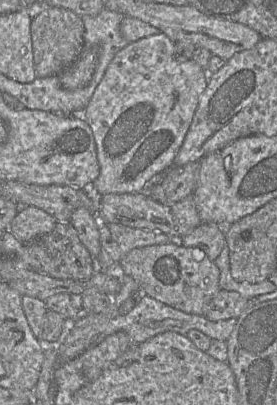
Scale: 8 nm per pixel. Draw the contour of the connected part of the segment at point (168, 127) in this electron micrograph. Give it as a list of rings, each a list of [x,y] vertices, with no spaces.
[[[162,32],[148,36],[129,43],[121,49],[109,63],[101,82],[96,87],[87,107],[81,113],[82,117],[92,129],[97,159],[100,166],[100,174],[91,185],[91,191],[97,196],[105,194],[138,193],[147,191],[152,181],[161,176],[173,165],[174,158],[183,144],[185,136],[193,120],[194,114],[199,104],[200,97],[205,91],[209,80],[207,71],[199,66],[192,59],[185,62],[178,62],[175,58],[175,42]]]

